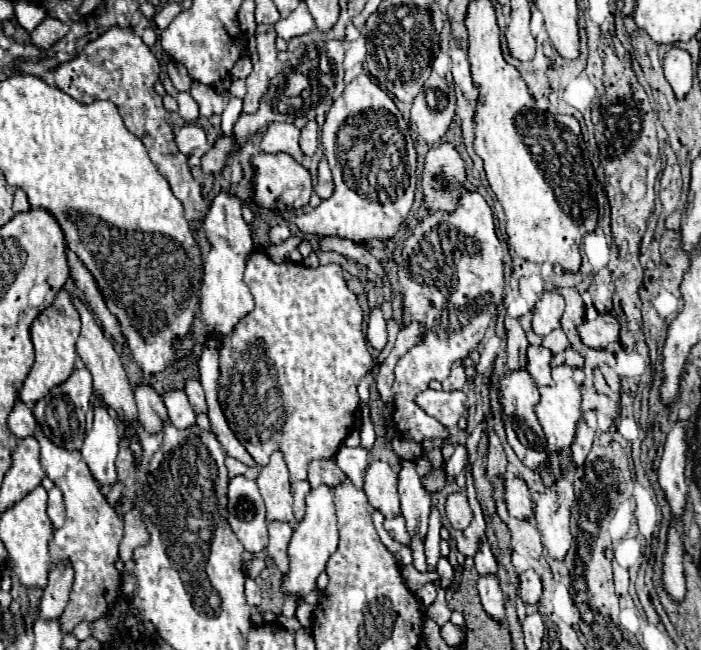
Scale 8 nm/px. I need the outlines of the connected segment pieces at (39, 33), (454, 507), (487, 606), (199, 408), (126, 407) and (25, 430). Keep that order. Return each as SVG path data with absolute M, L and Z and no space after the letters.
M46 16L32 32L32 44L40 46L40 48L48 48L54 42L58 42L62 36L66 36L66 32L70 30L68 22L62 22L58 18Z
M454 492L446 500L446 516L450 524L458 530L464 530L472 520L472 510L468 506L468 498L462 492Z
M480 578L478 580L478 590L480 590L480 600L488 616L492 616L496 622L506 622L504 614L504 602L502 602L502 590L498 586L496 578Z
M190 380L190 382L186 382L186 394L188 394L188 400L190 400L190 404L192 404L192 408L194 408L196 414L206 412L204 390L202 390L202 386L200 386L198 380Z
M74 300L74 306L82 318L82 332L76 340L76 352L78 356L84 360L86 368L92 372L94 376L94 394L100 396L112 410L116 410L118 414L118 420L126 422L128 426L130 424L136 424L138 422L138 410L136 410L136 404L134 404L134 394L132 394L132 388L128 384L128 378L126 378L126 372L122 368L122 362L112 346L112 342L106 338L106 334L102 332L102 328L96 324L94 316L90 314L90 310L80 302L80 300Z
M16 400L14 408L8 416L8 428L16 438L26 438L26 436L34 434L36 418L34 418L32 410L26 404L22 404L20 400Z

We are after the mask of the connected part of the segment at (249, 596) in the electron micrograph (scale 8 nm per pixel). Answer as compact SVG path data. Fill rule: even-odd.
M246 578L246 602L250 606L258 606L260 604L260 588L256 586L256 582L252 578Z

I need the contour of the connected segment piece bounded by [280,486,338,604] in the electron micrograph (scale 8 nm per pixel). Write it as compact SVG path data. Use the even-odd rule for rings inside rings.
M320 486L316 490L310 490L310 494L306 496L306 516L296 526L294 536L288 544L290 568L286 574L282 574L280 590L284 594L296 596L298 604L304 602L304 596L316 588L316 580L324 572L326 562L330 554L336 550L336 546L338 546L338 528L336 528L336 508L332 502L332 490L328 486Z

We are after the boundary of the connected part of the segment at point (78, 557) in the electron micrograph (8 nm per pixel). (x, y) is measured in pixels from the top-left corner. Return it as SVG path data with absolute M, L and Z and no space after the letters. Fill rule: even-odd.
M40 426L36 432L36 440L40 442L40 460L46 476L62 490L66 502L66 524L54 532L48 548L52 566L68 560L74 568L74 584L70 590L70 600L66 604L64 614L60 616L60 628L64 634L72 632L78 622L94 622L98 618L108 616L110 608L120 594L120 572L116 570L118 546L122 540L122 518L118 512L106 502L100 492L98 482L88 474L88 466L80 458L80 452L68 452L58 448L56 444L44 438Z

